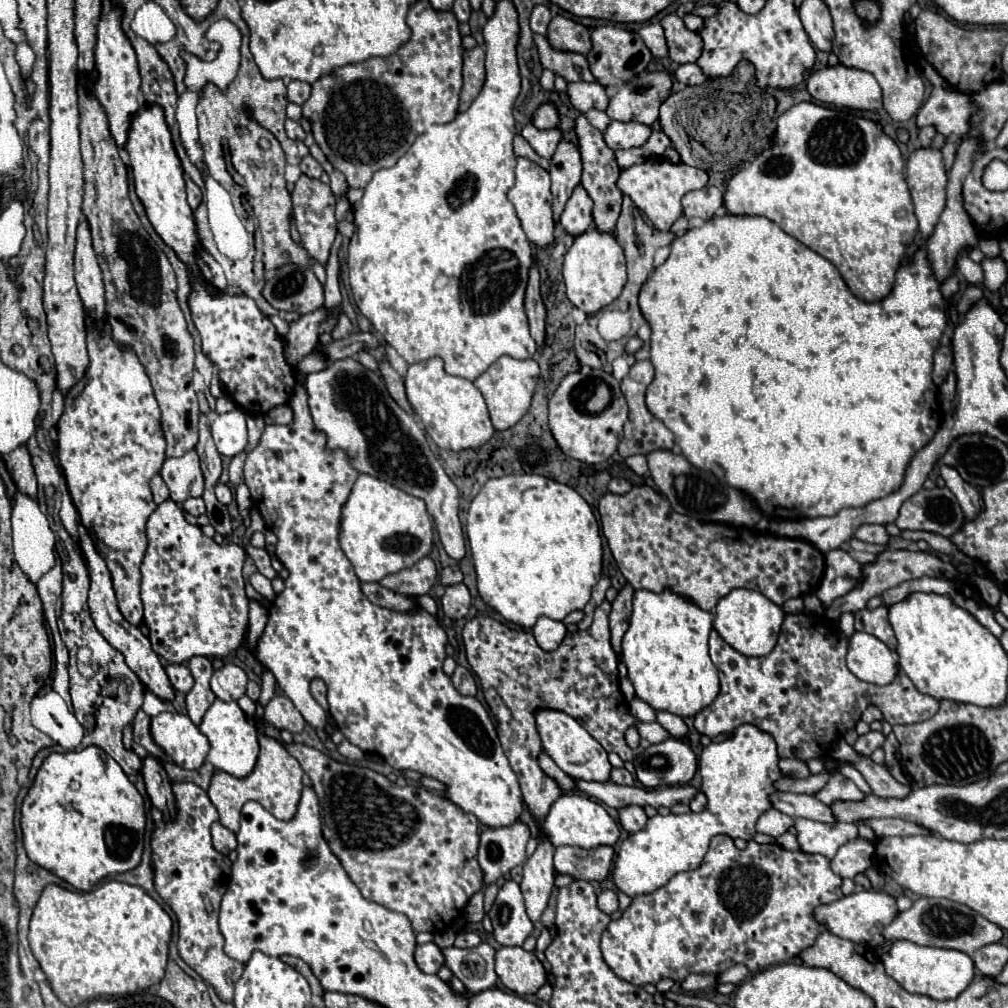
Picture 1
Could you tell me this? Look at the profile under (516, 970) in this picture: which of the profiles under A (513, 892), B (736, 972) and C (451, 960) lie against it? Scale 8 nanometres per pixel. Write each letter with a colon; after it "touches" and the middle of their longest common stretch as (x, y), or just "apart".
A: touches (511, 946)
B: apart
C: touches (494, 968)

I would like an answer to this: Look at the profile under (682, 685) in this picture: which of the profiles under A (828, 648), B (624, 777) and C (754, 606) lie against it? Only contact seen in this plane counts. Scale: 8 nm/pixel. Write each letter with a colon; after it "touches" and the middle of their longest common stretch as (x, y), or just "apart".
A: touches (717, 672)
B: apart
C: touches (713, 620)

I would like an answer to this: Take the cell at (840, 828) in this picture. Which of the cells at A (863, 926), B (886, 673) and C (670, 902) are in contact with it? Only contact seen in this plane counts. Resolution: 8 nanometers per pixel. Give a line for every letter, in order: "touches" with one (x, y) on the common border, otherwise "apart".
A: apart
B: apart
C: touches (814, 853)

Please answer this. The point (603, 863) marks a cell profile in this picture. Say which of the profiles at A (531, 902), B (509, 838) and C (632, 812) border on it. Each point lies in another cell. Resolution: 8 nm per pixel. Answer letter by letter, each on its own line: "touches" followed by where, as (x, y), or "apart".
A: touches (553, 862)
B: apart
C: apart

